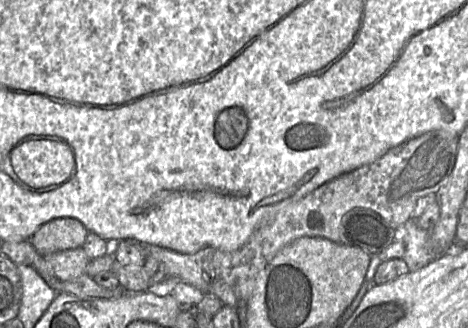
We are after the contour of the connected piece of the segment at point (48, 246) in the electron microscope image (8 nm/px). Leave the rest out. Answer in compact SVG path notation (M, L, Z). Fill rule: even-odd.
M56 218L41 225L29 241L42 256L82 247L88 235L85 225L75 218Z

